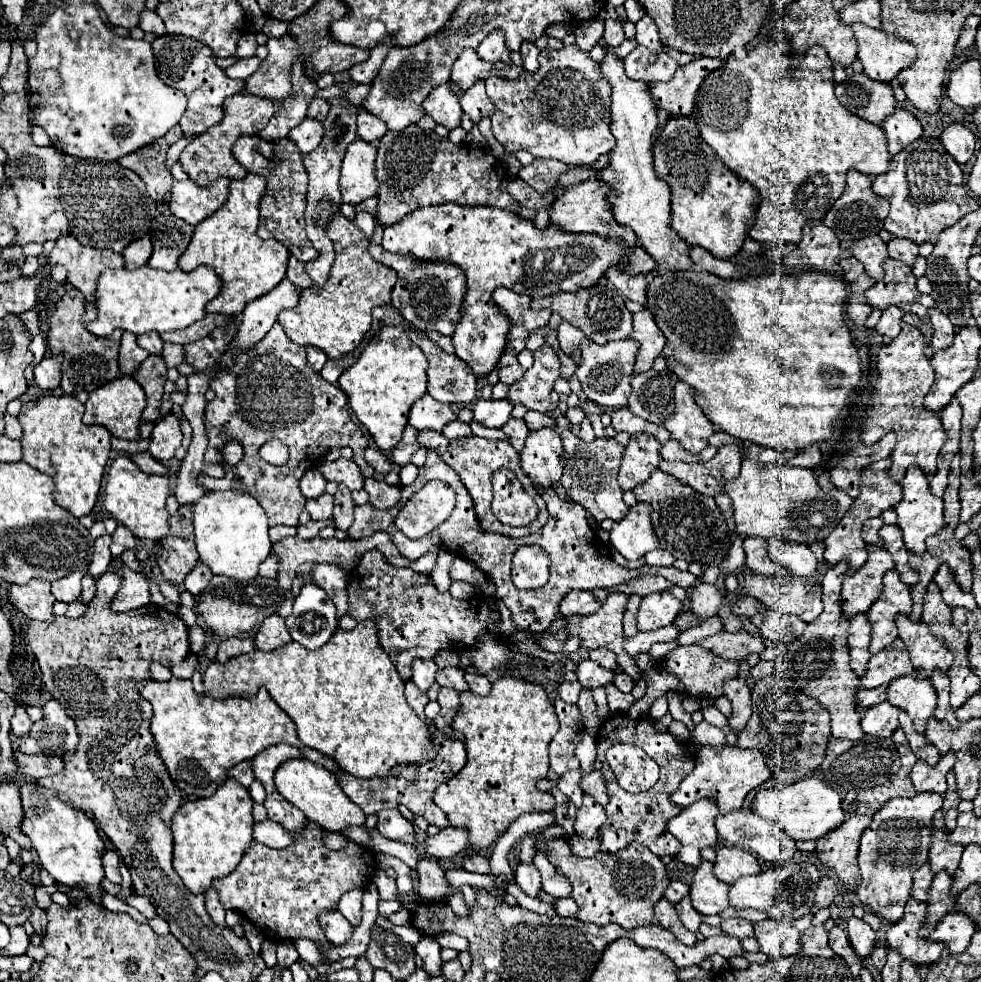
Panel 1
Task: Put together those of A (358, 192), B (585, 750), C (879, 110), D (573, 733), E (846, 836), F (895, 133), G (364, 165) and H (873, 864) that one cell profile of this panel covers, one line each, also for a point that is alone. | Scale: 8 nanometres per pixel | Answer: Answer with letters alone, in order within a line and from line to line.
A G
B
C
D
E
F
H

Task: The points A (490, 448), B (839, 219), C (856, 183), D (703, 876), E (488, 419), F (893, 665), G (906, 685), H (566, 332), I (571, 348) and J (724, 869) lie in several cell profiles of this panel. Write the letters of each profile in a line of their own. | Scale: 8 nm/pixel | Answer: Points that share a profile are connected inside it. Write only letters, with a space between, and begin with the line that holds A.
A
B C
D
E
F
G
H I
J

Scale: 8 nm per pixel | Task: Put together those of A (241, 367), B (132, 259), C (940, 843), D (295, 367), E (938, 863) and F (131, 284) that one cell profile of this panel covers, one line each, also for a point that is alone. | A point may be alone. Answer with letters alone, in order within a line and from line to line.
A D
B
C E
F

